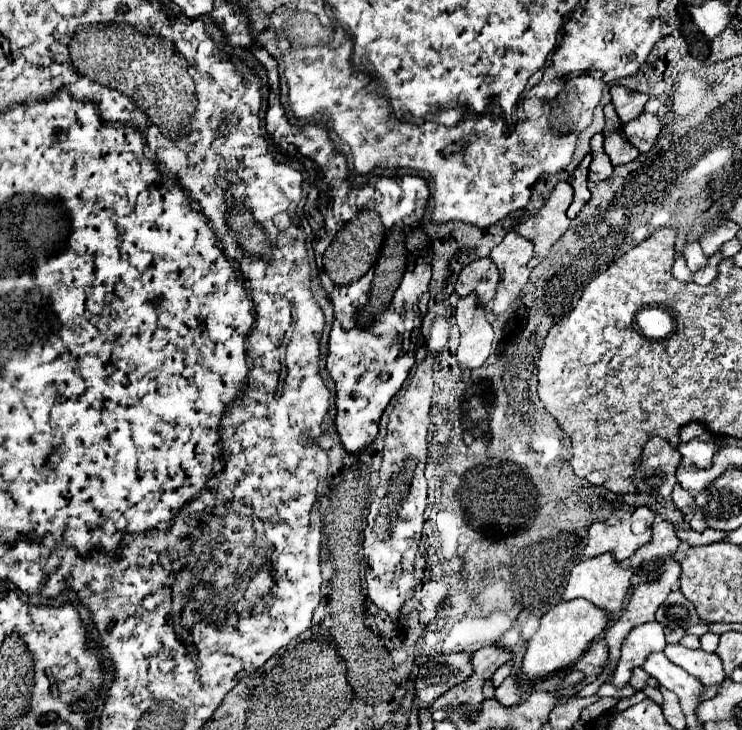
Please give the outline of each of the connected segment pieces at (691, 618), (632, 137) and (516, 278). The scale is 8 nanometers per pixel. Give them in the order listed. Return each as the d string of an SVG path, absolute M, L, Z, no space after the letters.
M674 590L666 596L664 604L656 612L656 622L660 622L666 628L690 628L700 622L696 608L692 602L684 598L680 590Z
M642 112L640 116L624 124L624 134L628 142L634 144L640 152L648 152L654 146L660 130L662 130L660 120L650 112Z
M508 232L504 240L492 250L490 258L496 262L500 272L498 290L490 304L492 314L506 312L508 306L524 288L524 284L528 282L530 270L526 268L526 264L532 258L532 250L534 250L532 242L516 232Z

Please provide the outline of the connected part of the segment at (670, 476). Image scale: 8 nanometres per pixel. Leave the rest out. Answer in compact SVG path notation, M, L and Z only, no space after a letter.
M660 436L650 438L644 446L642 464L634 476L638 490L670 498L676 484L676 468L680 466L680 460L680 452L670 442Z

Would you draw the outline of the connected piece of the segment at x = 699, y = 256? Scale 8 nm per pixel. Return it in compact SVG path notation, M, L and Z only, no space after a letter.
M698 242L686 244L684 250L682 250L682 256L686 258L686 264L688 264L690 272L696 272L696 270L704 268L704 266L706 266L706 260L708 260L708 258L702 254L702 248L700 248Z

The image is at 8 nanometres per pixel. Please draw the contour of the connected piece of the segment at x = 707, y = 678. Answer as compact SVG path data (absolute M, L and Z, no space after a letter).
M680 644L666 646L664 654L668 656L668 660L684 668L688 674L696 676L704 686L720 684L726 678L722 662L716 654L708 654L704 650L688 650Z

